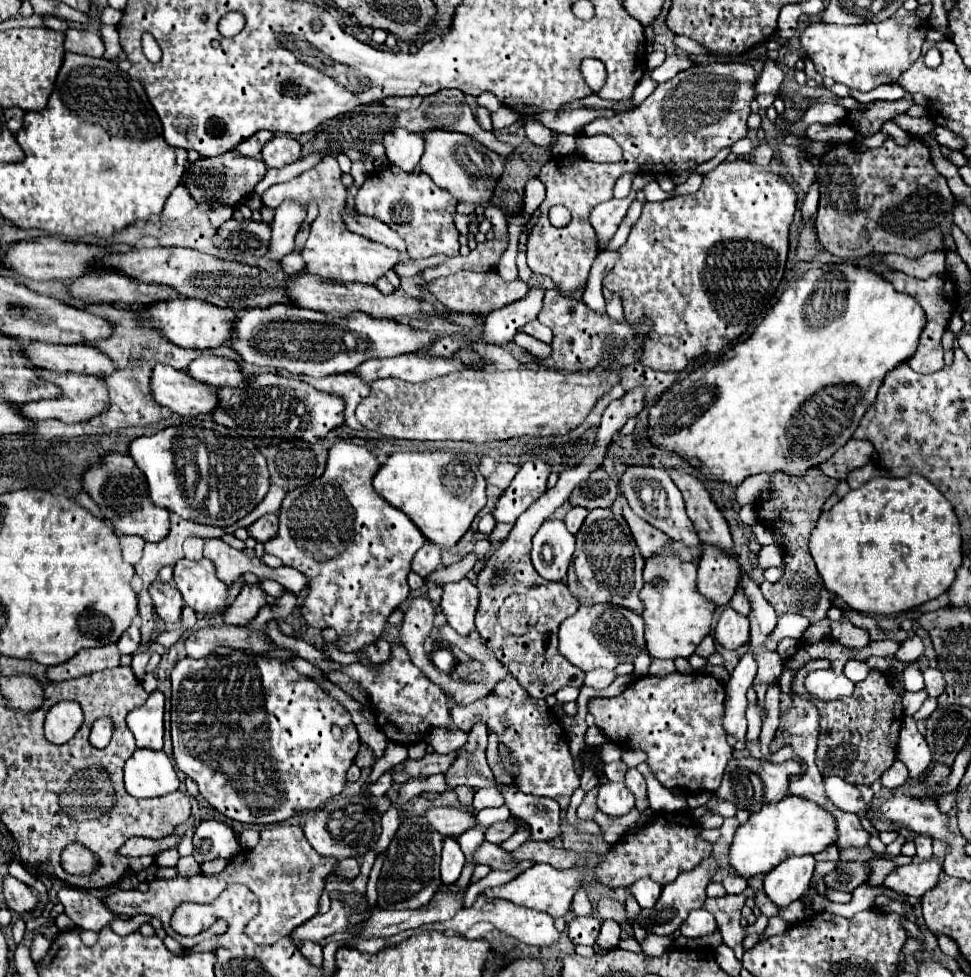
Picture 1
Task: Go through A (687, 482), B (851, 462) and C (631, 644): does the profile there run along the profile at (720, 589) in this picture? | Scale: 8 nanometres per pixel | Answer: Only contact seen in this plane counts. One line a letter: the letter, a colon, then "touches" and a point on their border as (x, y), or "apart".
A: touches (720, 549)
B: apart
C: apart

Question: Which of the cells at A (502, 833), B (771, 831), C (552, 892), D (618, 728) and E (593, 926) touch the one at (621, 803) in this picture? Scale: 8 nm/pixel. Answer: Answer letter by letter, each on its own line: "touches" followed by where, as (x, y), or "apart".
A: apart
B: apart
C: apart
D: apart
E: apart

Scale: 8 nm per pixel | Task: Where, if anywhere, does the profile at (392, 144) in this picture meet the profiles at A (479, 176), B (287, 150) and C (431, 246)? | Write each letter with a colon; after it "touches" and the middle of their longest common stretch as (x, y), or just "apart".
A: touches (424, 147)
B: apart
C: touches (400, 167)

